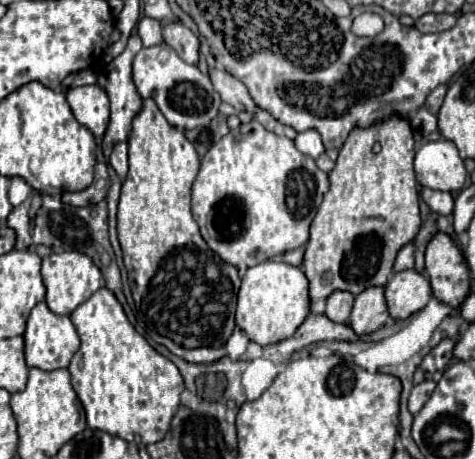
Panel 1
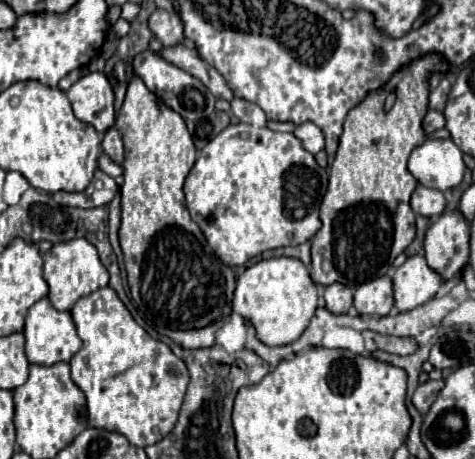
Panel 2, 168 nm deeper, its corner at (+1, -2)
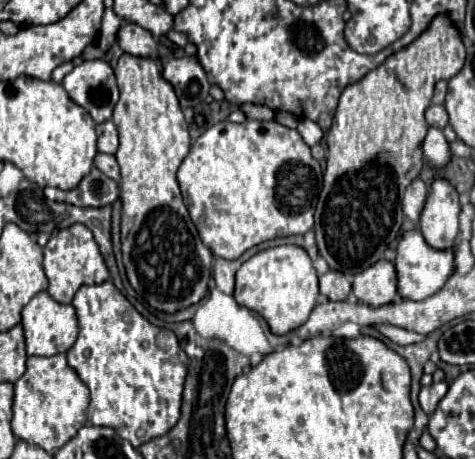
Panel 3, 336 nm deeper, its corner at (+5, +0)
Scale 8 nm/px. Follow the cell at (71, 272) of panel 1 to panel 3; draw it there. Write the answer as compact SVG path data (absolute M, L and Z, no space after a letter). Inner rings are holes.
M80 223L68 227L68 229L62 229L48 239L48 243L44 247L44 263L42 265L44 265L44 273L50 281L48 293L58 303L70 303L74 293L82 285L104 283L108 279L108 267L104 265L104 259L92 237L92 231Z

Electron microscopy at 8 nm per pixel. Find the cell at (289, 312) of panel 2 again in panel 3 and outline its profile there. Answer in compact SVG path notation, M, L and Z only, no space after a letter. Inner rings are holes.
M280 245L250 257L236 273L236 303L262 315L274 335L286 335L304 325L318 299L316 269L302 247Z

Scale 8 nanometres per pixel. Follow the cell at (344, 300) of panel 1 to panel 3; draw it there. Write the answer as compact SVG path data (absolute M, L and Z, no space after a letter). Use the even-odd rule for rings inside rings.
M328 271L320 277L320 293L330 301L346 301L350 295L350 281L340 271Z

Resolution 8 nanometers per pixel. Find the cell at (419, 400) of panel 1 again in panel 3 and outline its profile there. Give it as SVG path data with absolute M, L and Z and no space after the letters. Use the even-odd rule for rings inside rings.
M438 381L438 383L432 383L430 387L422 387L420 389L420 397L418 399L420 399L420 407L424 409L424 413L430 415L436 409L436 405L444 397L446 389L448 389L446 381Z

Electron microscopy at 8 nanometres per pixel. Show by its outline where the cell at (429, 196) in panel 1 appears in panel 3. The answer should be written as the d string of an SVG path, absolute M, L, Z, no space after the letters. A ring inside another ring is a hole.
M414 179L402 197L402 210L407 218L412 221L420 219L420 213L424 209L424 203L428 199L428 187L422 179Z

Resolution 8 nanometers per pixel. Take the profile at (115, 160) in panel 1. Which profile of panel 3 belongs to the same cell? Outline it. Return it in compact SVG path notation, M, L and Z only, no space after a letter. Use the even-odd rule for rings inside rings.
M106 121L106 123L100 123L96 129L98 129L98 151L114 155L118 149L116 125L112 121Z

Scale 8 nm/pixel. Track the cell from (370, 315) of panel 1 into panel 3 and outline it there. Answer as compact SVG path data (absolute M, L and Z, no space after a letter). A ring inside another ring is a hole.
M378 261L354 277L352 293L370 307L382 307L396 297L396 269L390 261Z

